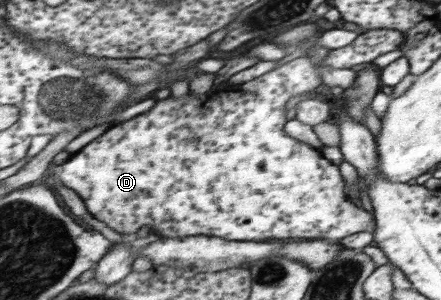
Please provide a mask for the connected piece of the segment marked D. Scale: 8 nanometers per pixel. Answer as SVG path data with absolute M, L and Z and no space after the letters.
M374 29L359 34L353 42L335 50L328 50L328 54L316 62L310 58L289 57L277 67L261 76L243 82L243 84L217 84L205 94L185 94L179 98L163 98L153 104L151 110L145 110L128 120L112 124L106 131L95 139L91 140L74 155L70 155L61 165L55 165L51 170L65 187L75 191L75 194L83 201L84 207L90 215L106 224L111 230L122 236L134 234L141 226L149 226L150 232L161 236L161 238L183 238L203 235L213 236L225 240L236 241L263 241L263 240L283 240L285 238L305 238L305 239L326 239L336 242L339 238L351 236L353 233L361 231L370 231L369 224L373 222L373 214L357 207L351 201L348 201L347 194L344 190L344 181L339 175L337 165L333 165L329 160L325 160L322 154L313 147L309 147L303 142L299 142L287 135L283 131L285 119L285 104L287 100L295 96L312 93L321 83L319 70L323 66L329 68L344 69L353 64L361 64L367 60L373 60L378 55L398 50L402 44L402 35L397 30Z

